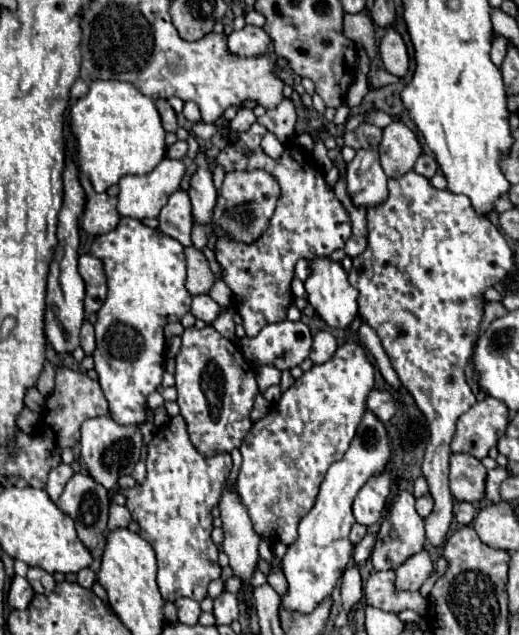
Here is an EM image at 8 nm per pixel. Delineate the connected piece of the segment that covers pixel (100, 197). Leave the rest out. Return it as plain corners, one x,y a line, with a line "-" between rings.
79,170
79,182
85,190
85,210
83,210
83,222
81,222
83,230
93,236
113,230
121,220
117,212
117,198
111,198
109,194
97,194
89,178
81,170

